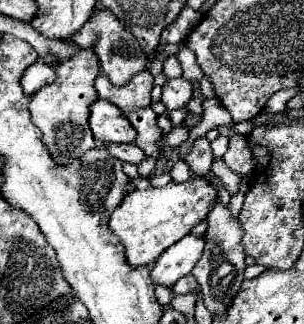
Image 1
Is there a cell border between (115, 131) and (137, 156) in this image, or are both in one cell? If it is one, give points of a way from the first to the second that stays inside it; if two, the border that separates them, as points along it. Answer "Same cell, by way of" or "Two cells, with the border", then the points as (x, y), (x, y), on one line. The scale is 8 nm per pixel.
Two cells, with the border (104, 144), (110, 144), (111, 142), (119, 144), (134, 142)

